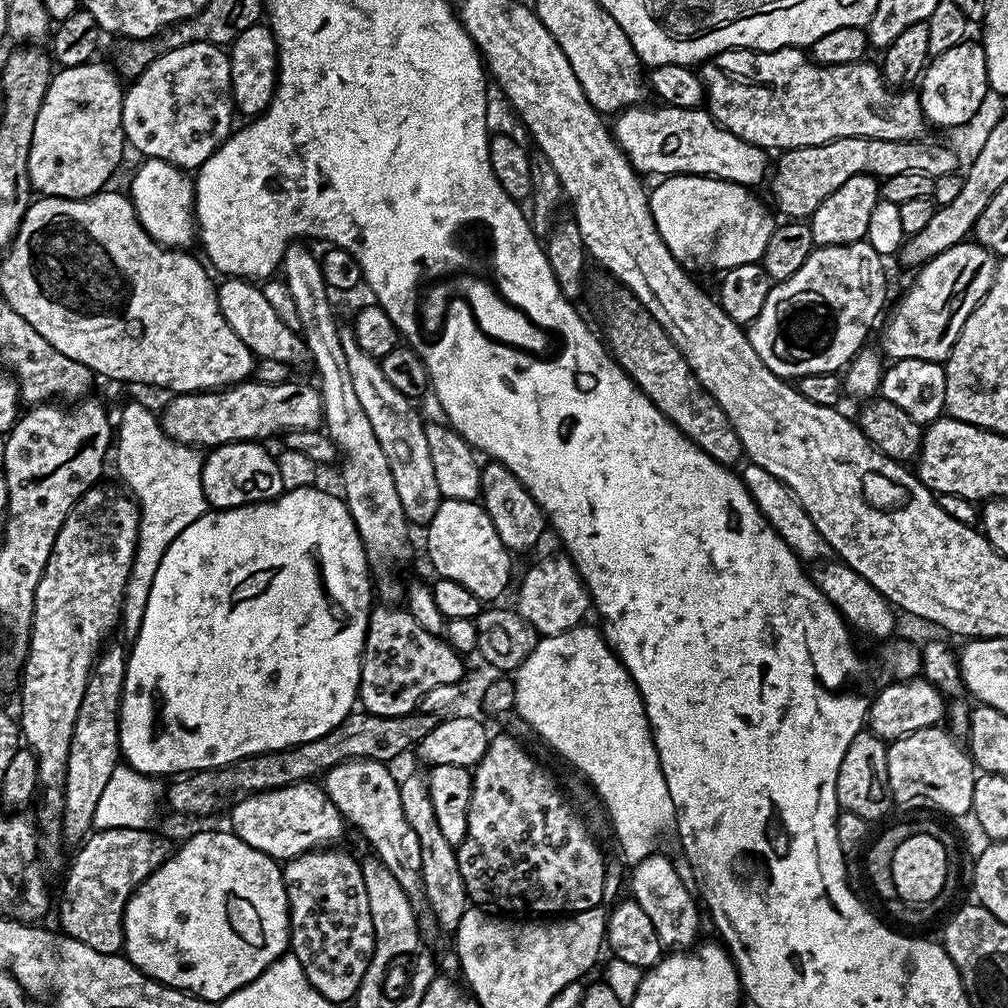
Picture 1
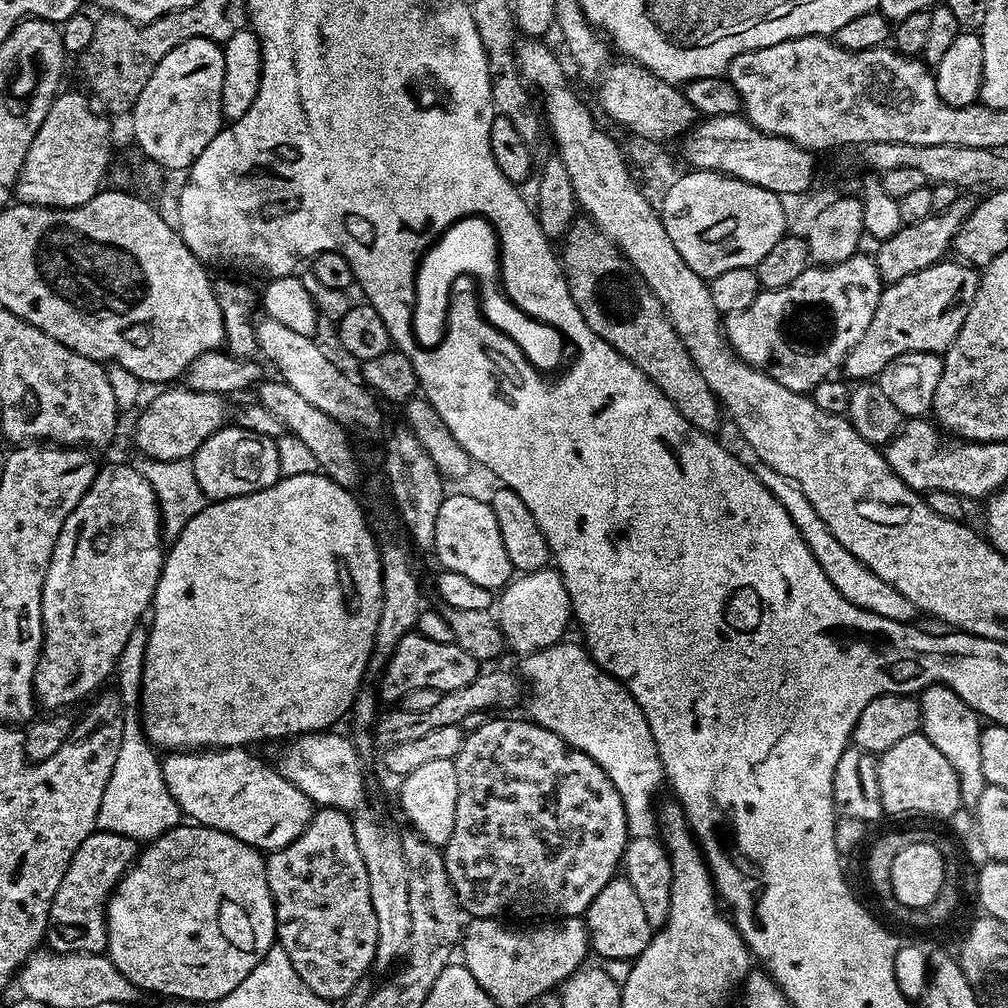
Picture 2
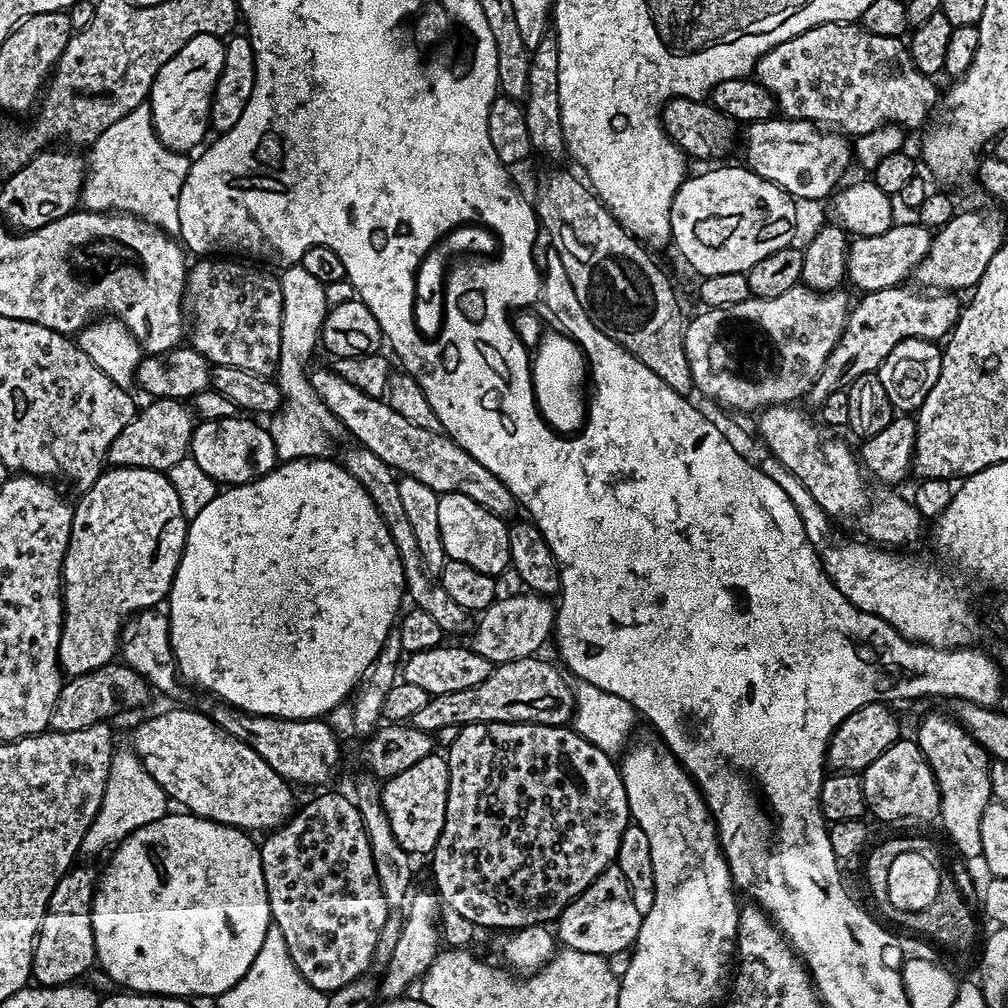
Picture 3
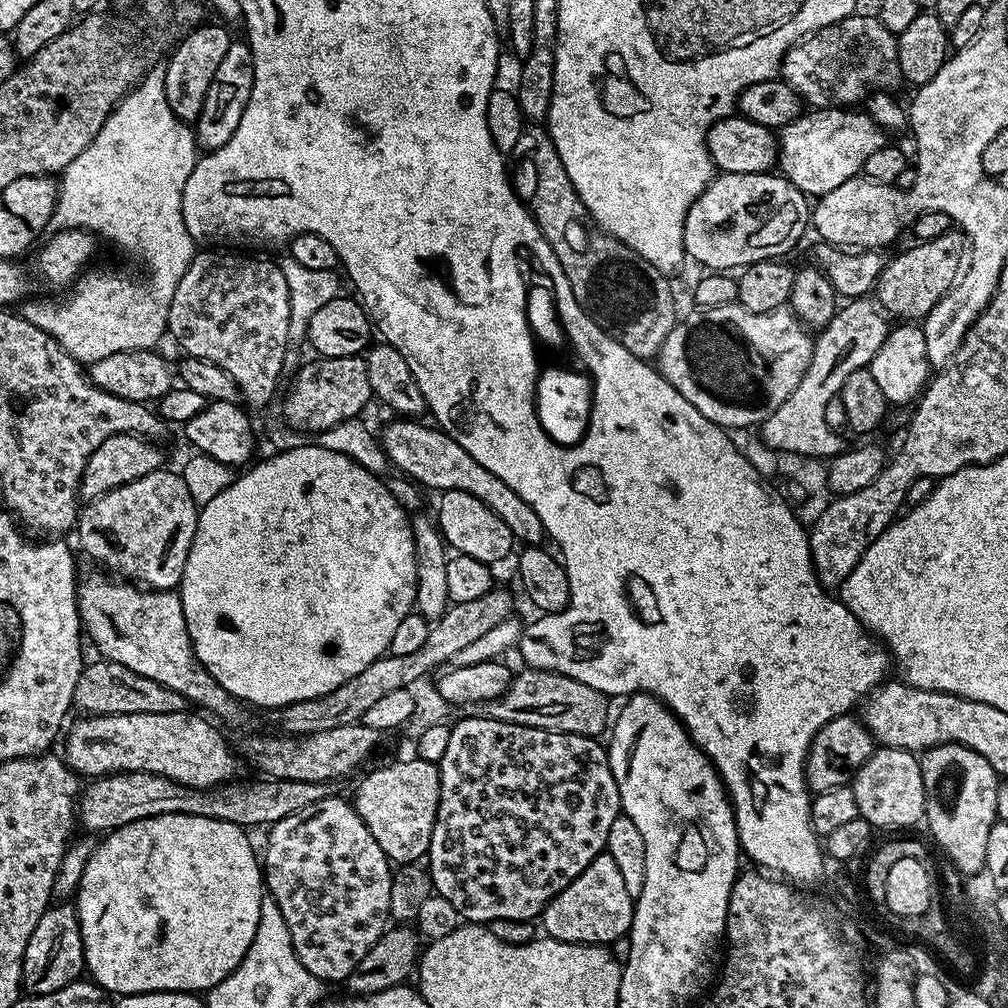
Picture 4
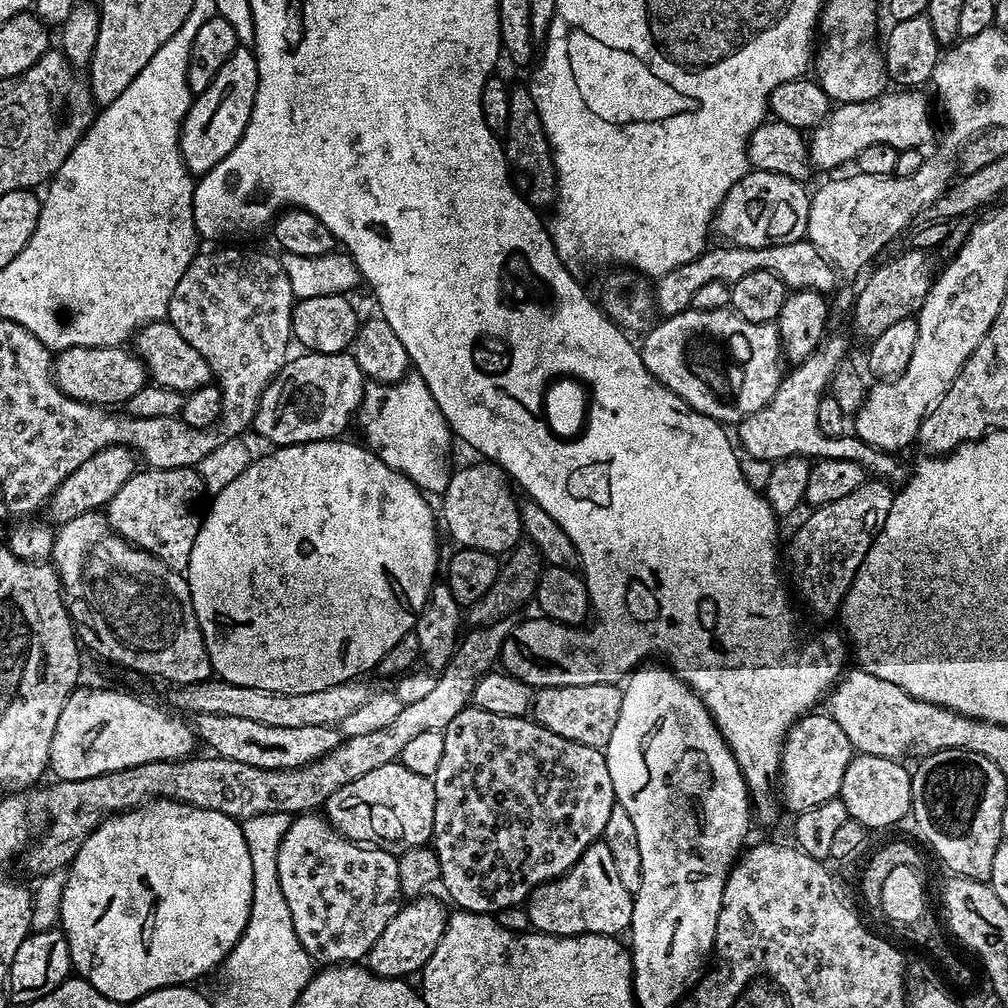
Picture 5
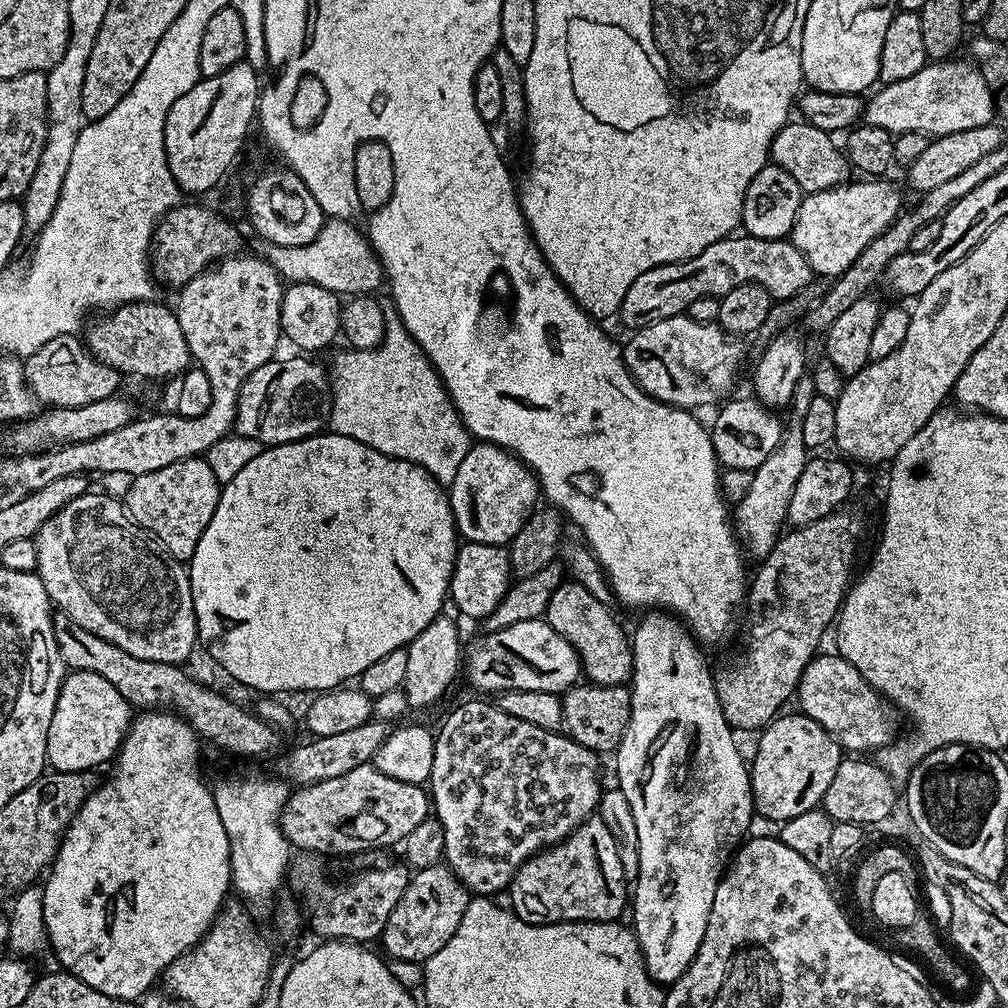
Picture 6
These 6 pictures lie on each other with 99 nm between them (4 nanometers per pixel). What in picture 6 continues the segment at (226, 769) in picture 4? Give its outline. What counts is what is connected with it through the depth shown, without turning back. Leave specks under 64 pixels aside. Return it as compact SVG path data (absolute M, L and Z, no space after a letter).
M69 671L60 687L54 718L50 718L47 763L57 772L92 772L99 764L107 765L120 751L133 719L132 705L102 678L102 674Z

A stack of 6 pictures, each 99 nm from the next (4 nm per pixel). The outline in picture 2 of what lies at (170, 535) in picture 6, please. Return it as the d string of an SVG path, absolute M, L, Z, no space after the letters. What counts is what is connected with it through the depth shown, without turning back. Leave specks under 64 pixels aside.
M128 464L101 467L78 506L74 506L70 518L66 518L62 534L58 534L42 586L44 641L32 683L41 709L67 709L67 704L76 703L82 696L91 697L97 691L95 688L115 673L126 638L130 638L138 626L140 615L143 612L145 615L152 607L166 555L165 545L160 545L160 540L160 507L156 505L150 482L146 482L139 467L131 468Z

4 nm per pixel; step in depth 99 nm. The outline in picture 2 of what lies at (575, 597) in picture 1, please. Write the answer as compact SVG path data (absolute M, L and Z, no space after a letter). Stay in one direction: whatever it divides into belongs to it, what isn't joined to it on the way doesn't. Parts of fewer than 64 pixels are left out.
M553 567L521 573L501 589L496 600L497 624L503 632L505 645L520 656L539 652L559 643L572 622L572 603L559 572Z

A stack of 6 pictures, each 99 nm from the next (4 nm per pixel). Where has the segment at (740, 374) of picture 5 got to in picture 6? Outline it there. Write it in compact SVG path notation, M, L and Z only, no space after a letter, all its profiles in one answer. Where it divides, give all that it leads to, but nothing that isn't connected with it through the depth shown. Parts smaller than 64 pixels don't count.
M685 314L674 318L662 318L662 322L637 328L629 336L632 337L629 338L628 345L625 343L622 348L624 365L628 367L628 372L636 380L636 385L656 400L661 400L663 404L697 410L696 408L702 407L703 404L719 405L733 395L732 387L740 376L740 363L744 360L744 352L736 341L739 339L725 332L719 323L694 322Z

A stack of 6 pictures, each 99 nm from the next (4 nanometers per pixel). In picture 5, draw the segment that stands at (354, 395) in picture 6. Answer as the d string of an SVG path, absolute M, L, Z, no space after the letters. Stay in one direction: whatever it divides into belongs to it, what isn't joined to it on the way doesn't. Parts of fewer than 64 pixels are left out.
M414 370L409 371L396 384L369 383L360 403L358 424L364 431L363 443L374 455L382 458L386 466L398 470L425 494L442 494L450 482L452 472L448 468L448 447L454 444L442 410L430 394L430 386Z

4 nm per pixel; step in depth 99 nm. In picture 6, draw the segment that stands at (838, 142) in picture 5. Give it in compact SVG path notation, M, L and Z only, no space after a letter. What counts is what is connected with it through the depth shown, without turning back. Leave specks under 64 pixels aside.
M949 58L929 62L924 65L922 70L918 70L918 74L914 74L910 78L902 78L902 82L885 84L879 89L881 92L873 91L867 97L864 106L863 123L867 127L881 128L893 134L917 132L929 138L954 134L958 130L974 130L978 126L986 126L993 123L993 89L975 63L969 62L970 64L967 64L966 61L960 59Z

